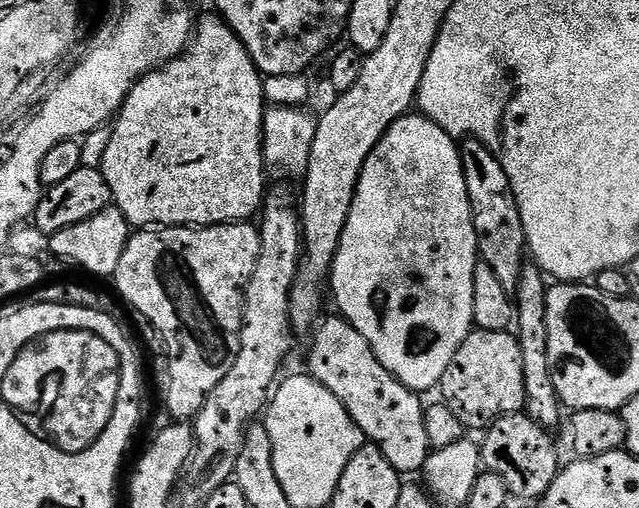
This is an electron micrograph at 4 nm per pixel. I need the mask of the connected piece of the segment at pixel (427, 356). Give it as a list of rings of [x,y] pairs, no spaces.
[[[420,118],[419,127],[407,127],[403,131],[403,143],[386,144],[387,159],[372,157],[365,161],[361,169],[361,177],[357,181],[357,189],[353,197],[353,205],[349,209],[349,217],[345,221],[345,229],[341,233],[339,248],[335,254],[335,262],[331,264],[329,287],[335,290],[335,303],[339,306],[338,314],[369,341],[377,361],[397,381],[401,381],[411,391],[424,393],[440,386],[445,377],[445,369],[449,369],[449,361],[453,361],[453,353],[461,349],[465,337],[475,327],[473,317],[473,277],[475,276],[475,264],[480,262],[477,249],[477,233],[473,229],[473,213],[469,205],[469,189],[465,189],[465,173],[461,165],[459,147],[456,140],[452,139],[441,125],[437,125],[432,119]]]

